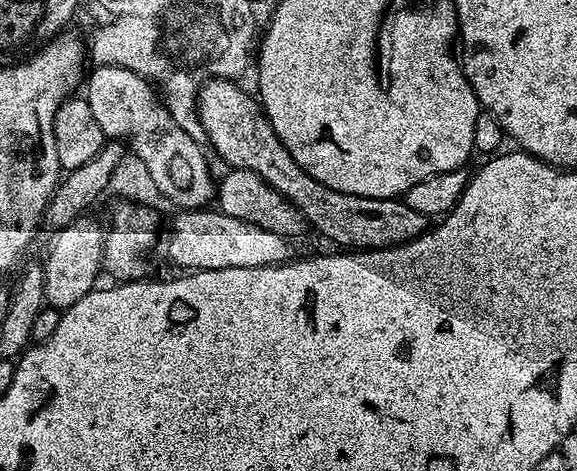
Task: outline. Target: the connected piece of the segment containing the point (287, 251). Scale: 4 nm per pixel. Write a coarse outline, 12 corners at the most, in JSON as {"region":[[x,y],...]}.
{"region":[[180,209],[155,254],[176,269],[297,258],[291,238],[219,209]]}

